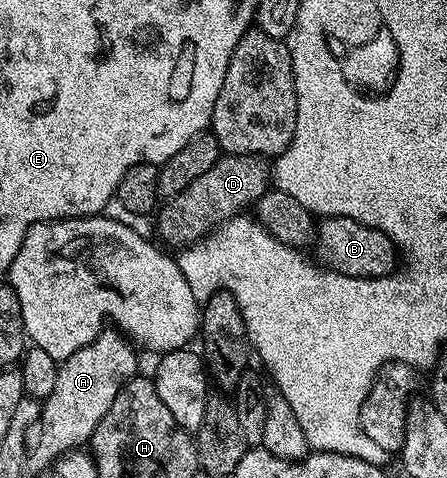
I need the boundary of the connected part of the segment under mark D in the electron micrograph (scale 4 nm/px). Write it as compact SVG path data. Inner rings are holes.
M236 153L220 156L219 161L213 163L213 167L209 167L209 171L205 171L205 175L200 175L198 179L193 179L193 183L189 183L189 187L185 187L185 191L181 191L176 197L170 198L158 210L157 237L158 233L160 237L158 237L158 240L164 246L186 247L194 245L195 242L202 241L214 229L225 224L230 217L238 217L244 211L250 210L255 202L261 200L269 192L272 185L273 169L264 158L257 155L237 155Z

